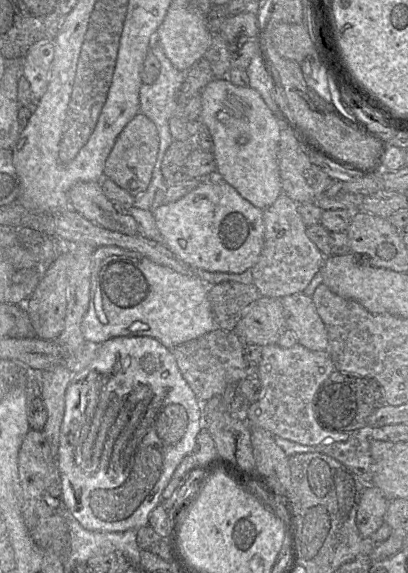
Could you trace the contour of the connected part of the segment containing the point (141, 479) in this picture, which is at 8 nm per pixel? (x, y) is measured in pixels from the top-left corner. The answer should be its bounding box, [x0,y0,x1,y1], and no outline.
[57,336,204,532]

